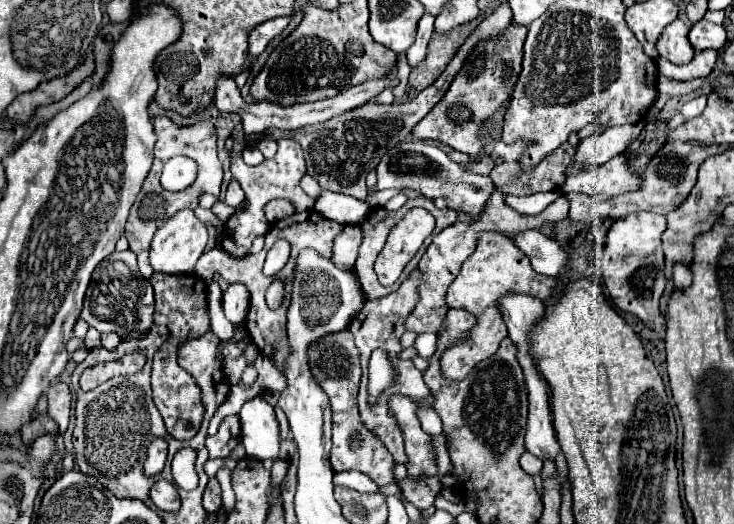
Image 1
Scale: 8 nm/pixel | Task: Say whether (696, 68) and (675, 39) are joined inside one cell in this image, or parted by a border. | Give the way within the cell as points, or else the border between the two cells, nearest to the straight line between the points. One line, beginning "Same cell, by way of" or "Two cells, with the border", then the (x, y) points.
Two cells, with the border (659, 57), (666, 58), (672, 64), (682, 65), (688, 64), (694, 58), (697, 51)

